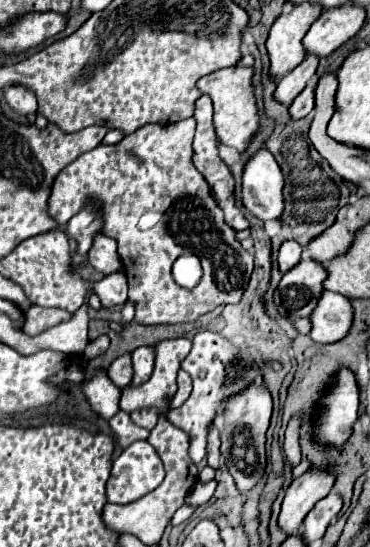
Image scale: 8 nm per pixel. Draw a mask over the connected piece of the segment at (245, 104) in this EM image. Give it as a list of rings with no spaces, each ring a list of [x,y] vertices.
[[[230,66],[216,70],[212,74],[202,76],[196,86],[202,94],[208,94],[214,102],[214,126],[216,126],[216,136],[220,142],[226,146],[232,146],[236,150],[244,150],[250,136],[258,130],[258,116],[256,116],[256,102],[254,102],[254,92],[252,92],[252,68],[244,66]]]

